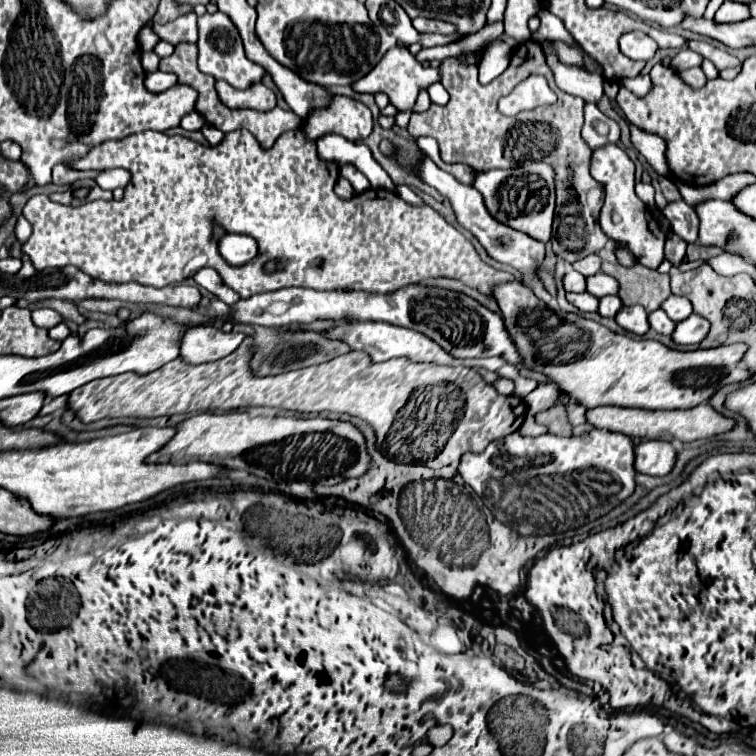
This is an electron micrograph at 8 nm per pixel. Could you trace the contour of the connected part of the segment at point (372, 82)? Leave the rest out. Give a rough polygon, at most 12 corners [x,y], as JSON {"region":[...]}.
{"region":[[398,46],[364,78],[360,94],[384,92],[398,112],[412,110],[418,92],[440,82]]}

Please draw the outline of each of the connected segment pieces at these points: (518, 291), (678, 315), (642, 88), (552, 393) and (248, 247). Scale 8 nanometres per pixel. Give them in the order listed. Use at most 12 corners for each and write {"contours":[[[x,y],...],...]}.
{"contours":[[[492,296],[522,368],[584,408],[694,408],[750,378],[742,342],[680,352]],[[668,296],[660,308],[672,322],[692,314],[692,304],[684,296]],[[648,74],[620,80],[638,96],[652,88]],[[540,384],[524,398],[526,412],[534,416],[560,400],[556,386]],[[244,234],[220,238],[220,254],[242,266],[258,254],[256,240]]]}

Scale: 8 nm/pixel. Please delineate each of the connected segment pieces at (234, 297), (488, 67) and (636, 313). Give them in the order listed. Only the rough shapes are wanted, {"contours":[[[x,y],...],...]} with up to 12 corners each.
{"contours":[[[214,268],[193,275],[196,284],[228,305],[239,295],[226,286]],[[512,36],[492,40],[480,62],[480,82],[490,84],[520,46]],[[622,308],[614,318],[624,330],[642,336],[650,330],[644,308]]]}

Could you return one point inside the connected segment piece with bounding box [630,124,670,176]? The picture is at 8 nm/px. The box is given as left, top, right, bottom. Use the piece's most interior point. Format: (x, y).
(653, 147)

